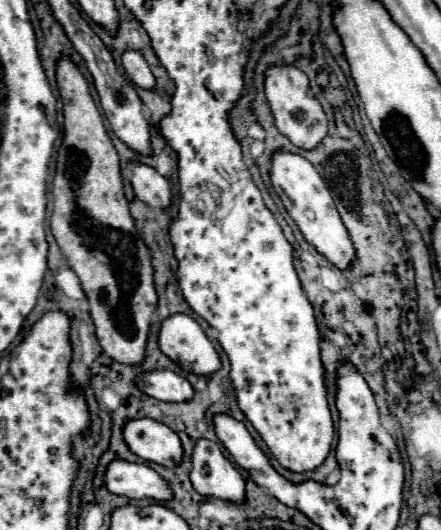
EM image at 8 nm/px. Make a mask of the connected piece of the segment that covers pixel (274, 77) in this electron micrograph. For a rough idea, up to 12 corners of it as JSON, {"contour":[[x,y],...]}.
{"contour":[[295,65],[271,67],[265,95],[277,129],[315,149],[327,115]]}

